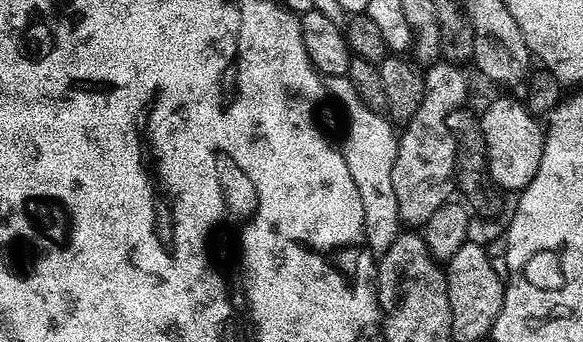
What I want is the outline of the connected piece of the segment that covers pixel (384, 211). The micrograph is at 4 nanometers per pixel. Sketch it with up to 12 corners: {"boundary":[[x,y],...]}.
{"boundary":[[347,75],[327,93],[345,108],[339,148],[378,246],[399,232],[394,122]]}

